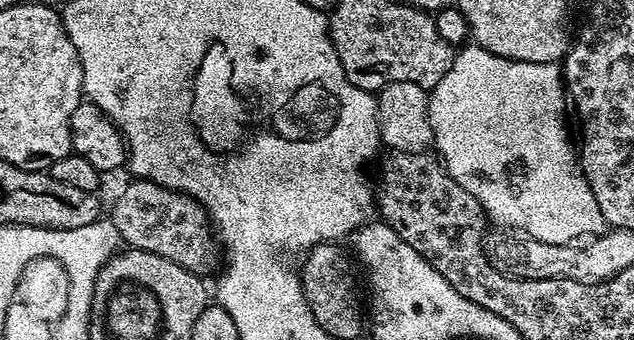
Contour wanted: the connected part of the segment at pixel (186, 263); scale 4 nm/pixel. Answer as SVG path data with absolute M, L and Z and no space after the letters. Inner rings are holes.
M134 178L132 182L118 193L117 200L113 203L111 222L119 233L121 243L134 251L155 253L159 257L163 257L183 269L194 271L202 277L208 276L208 271L217 263L217 247L219 251L219 243L215 238L208 210L201 206L199 200L191 198L183 191L172 191L170 187L152 183L150 179Z

